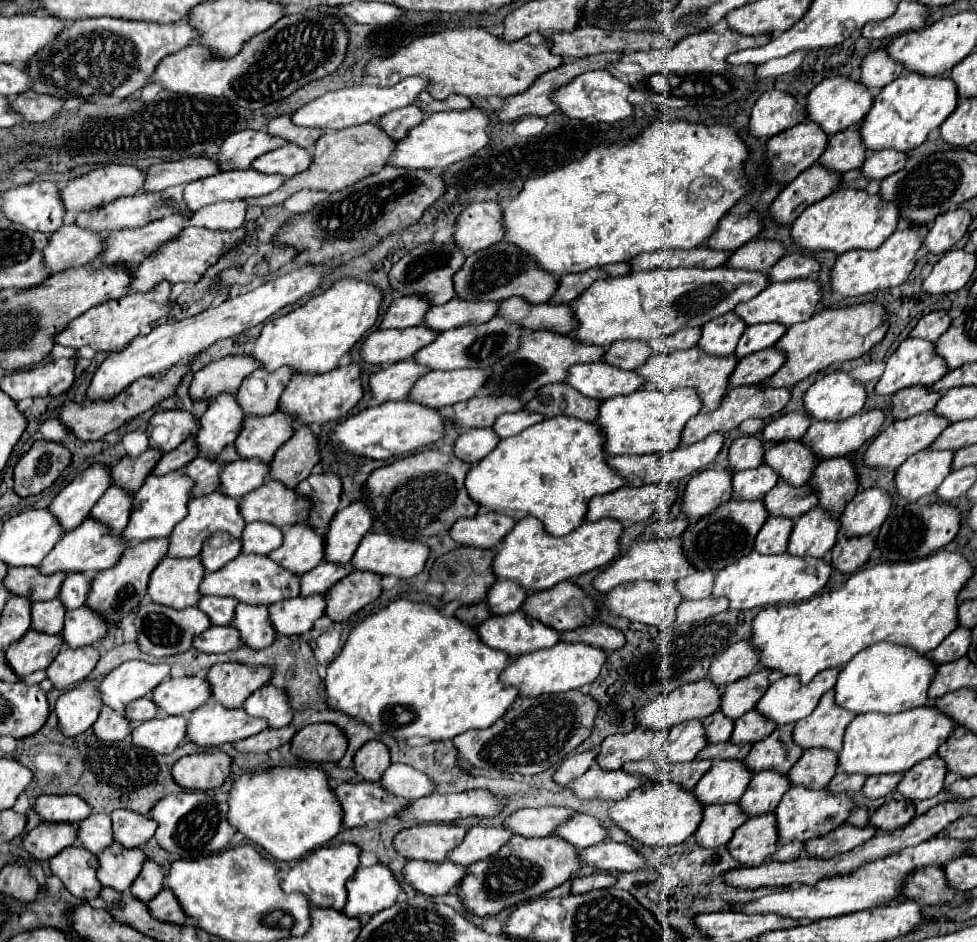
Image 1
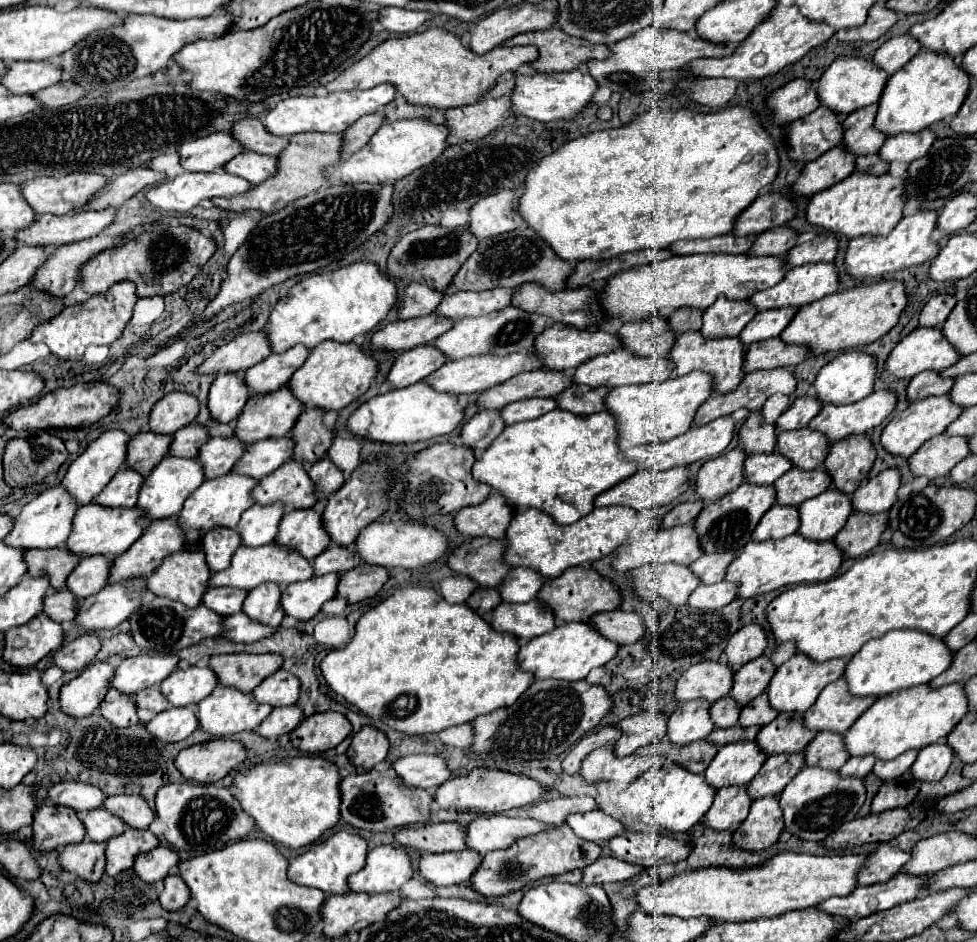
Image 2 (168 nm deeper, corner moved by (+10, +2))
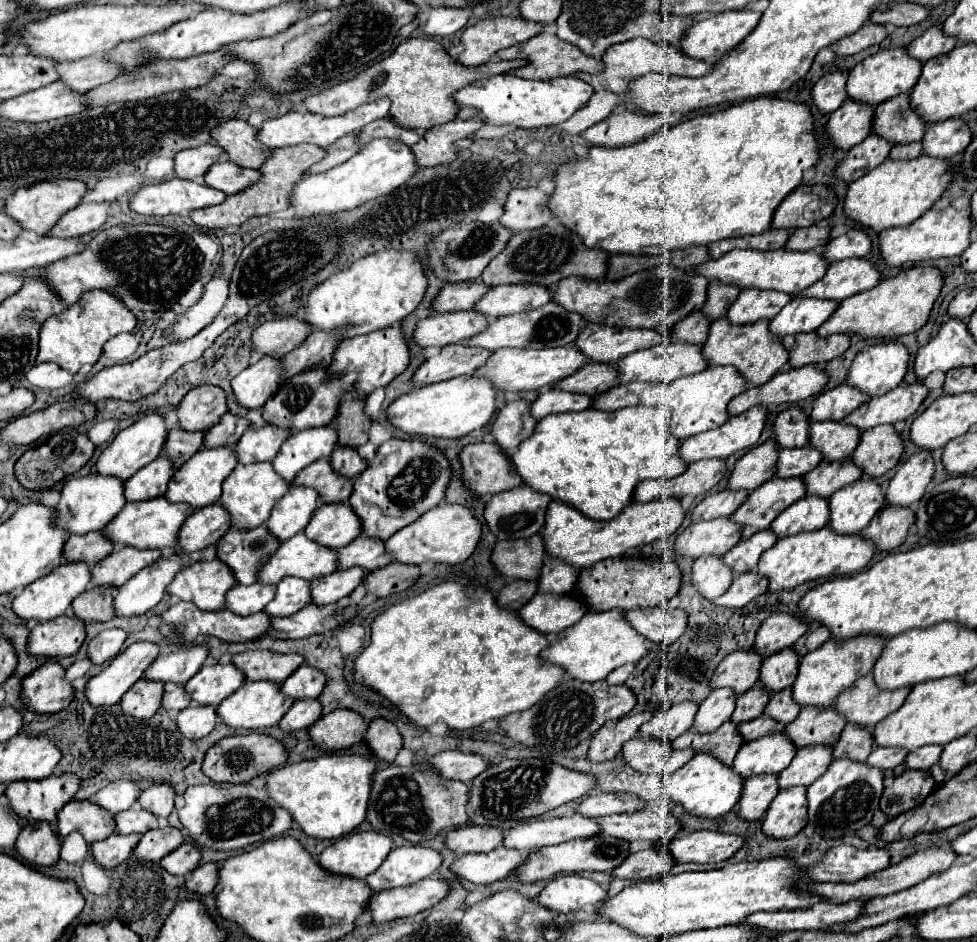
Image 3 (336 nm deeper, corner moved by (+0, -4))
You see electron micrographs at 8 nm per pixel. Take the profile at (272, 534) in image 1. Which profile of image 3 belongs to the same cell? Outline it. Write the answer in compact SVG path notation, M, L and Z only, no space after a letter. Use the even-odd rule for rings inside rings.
M290 484L290 490L282 498L278 498L278 502L272 508L268 530L278 540L288 540L294 534L302 532L320 504L318 498L320 496L314 488Z

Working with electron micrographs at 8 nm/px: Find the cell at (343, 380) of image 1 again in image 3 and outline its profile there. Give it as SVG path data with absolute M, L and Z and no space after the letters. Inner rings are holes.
M400 326L384 328L378 332L370 332L366 336L354 336L350 340L342 340L338 350L334 352L334 360L328 366L334 374L346 374L358 370L358 382L354 384L354 394L360 398L366 398L376 388L384 388L388 382L392 382L398 374L406 370L410 362L410 350L406 344L406 338L402 334Z

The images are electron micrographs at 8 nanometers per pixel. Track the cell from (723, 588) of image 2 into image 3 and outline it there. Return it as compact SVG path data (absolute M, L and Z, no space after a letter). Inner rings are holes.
M744 572L744 574L736 574L732 586L714 600L714 604L718 606L726 606L726 608L742 608L744 604L748 604L750 600L754 600L756 596L764 594L768 590L768 580L766 576L758 574L758 572Z

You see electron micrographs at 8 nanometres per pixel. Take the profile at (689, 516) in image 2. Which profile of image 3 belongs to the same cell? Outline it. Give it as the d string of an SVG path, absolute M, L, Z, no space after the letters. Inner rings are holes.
M728 488L722 492L710 494L696 506L696 510L692 512L692 520L700 522L700 520L716 518L716 516L730 516L738 510L738 506L746 500L746 496L748 496L748 490L734 490L732 492Z

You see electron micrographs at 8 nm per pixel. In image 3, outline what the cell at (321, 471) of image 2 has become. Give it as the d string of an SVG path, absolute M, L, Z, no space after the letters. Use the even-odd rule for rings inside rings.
M338 446L332 452L330 460L332 460L334 470L340 472L340 474L344 474L344 476L348 476L348 478L358 476L368 466L366 460L358 454L358 450L350 448L350 446Z

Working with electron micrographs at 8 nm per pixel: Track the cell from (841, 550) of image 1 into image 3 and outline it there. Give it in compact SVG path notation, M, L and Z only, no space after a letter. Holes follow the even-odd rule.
M884 506L872 518L868 528L864 528L862 536L866 540L872 540L878 546L878 550L890 552L906 540L908 528L912 524L914 524L914 510L912 508Z

